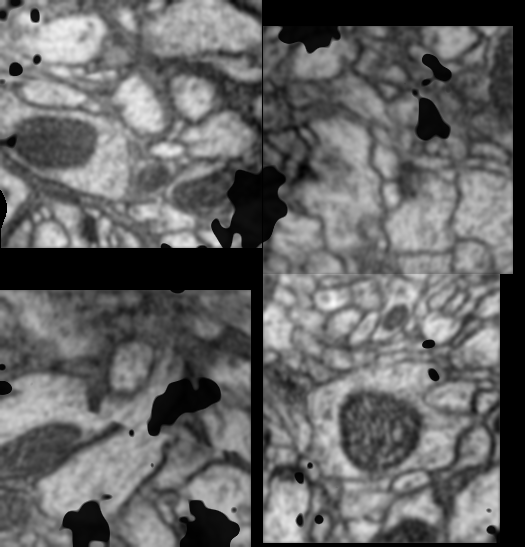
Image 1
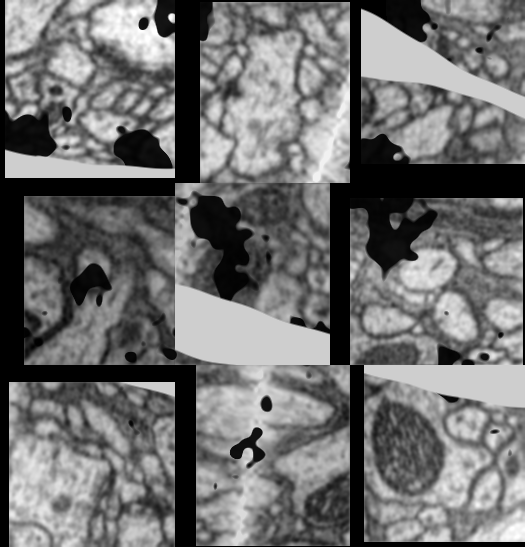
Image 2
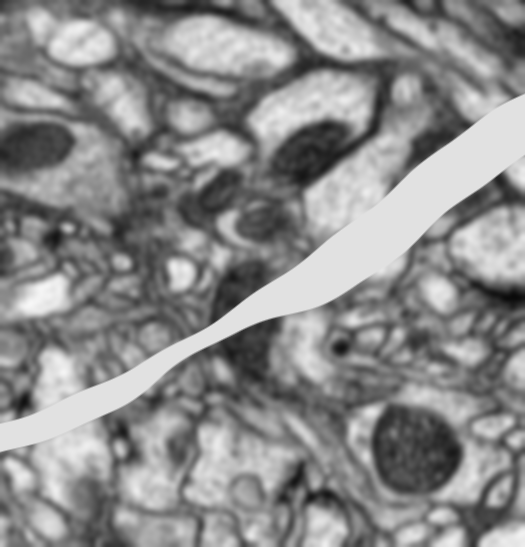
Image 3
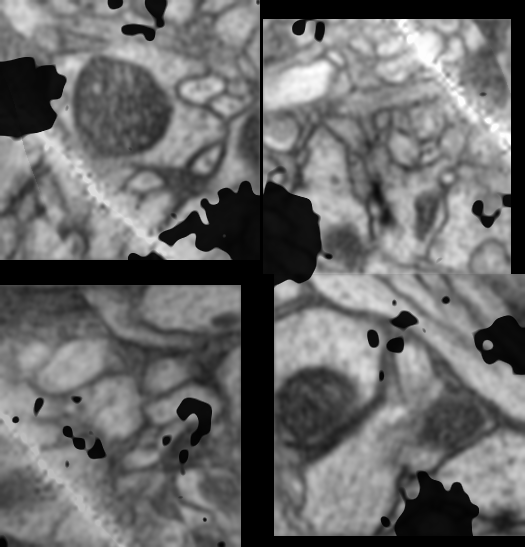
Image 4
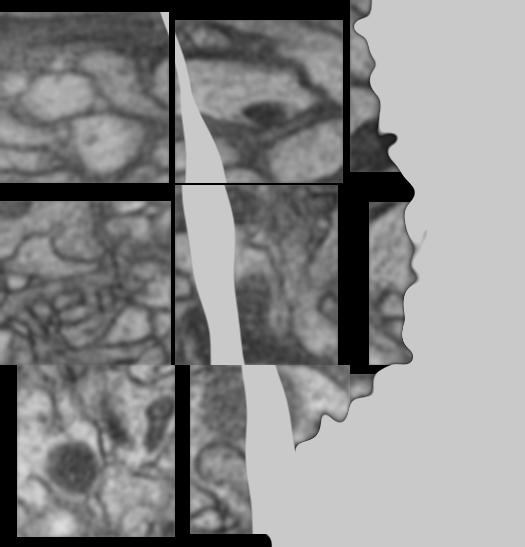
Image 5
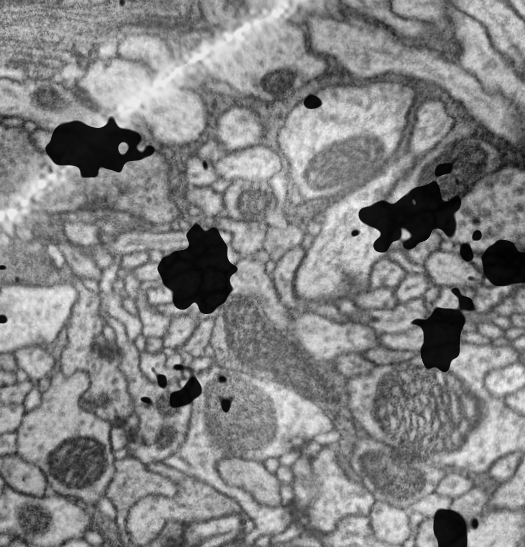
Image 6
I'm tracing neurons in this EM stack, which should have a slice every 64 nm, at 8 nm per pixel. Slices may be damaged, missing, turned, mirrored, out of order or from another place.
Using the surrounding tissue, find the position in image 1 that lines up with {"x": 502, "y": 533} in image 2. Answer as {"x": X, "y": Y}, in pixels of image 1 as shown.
{"x": 493, "y": 485}

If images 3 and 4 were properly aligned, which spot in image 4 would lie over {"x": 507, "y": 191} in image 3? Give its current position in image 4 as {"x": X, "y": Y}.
{"x": 499, "y": 421}

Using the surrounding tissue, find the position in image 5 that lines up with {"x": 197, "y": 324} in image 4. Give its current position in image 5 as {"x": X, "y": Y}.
{"x": 224, "y": 113}

